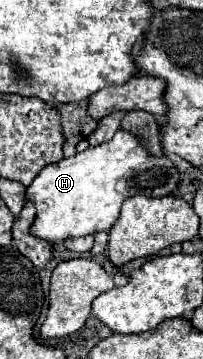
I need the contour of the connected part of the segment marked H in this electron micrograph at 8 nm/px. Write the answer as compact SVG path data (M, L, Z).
M119 130L109 142L89 146L85 152L41 168L25 190L25 202L33 202L37 210L29 232L47 242L63 242L109 230L127 198L135 194L167 196L177 188L179 180L181 176L167 156L151 158L137 138Z

